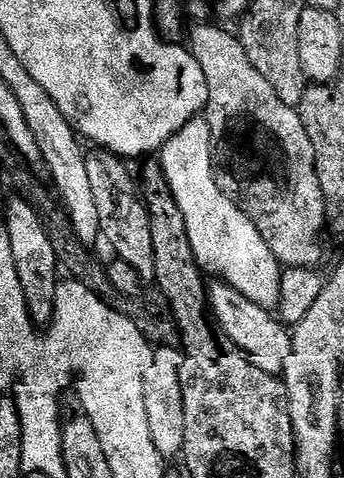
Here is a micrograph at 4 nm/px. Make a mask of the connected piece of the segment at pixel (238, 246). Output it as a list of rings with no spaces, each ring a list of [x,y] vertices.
[[[200,116],[191,118],[160,147],[158,161],[184,214],[197,263],[205,271],[213,270],[223,285],[232,286],[246,300],[265,308],[273,307],[279,297],[282,267],[270,248],[266,248],[266,240],[262,240],[258,228],[254,228],[251,220],[216,187],[216,179],[212,177],[212,137],[207,121]]]

